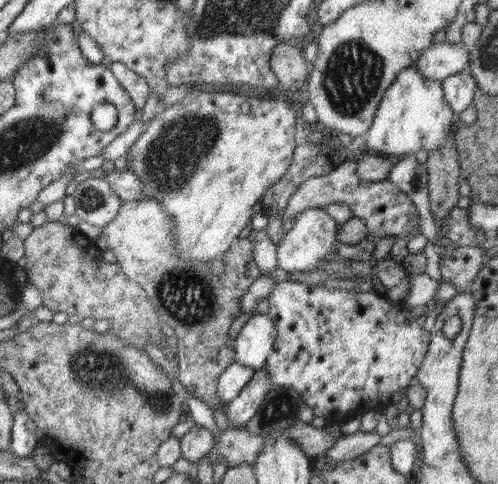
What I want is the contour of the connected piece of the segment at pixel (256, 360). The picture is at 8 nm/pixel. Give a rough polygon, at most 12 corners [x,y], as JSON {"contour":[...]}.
{"contour":[[256,313],[233,341],[235,362],[260,370],[277,329]]}

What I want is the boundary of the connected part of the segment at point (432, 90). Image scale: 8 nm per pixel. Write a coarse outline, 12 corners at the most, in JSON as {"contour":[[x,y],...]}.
{"contour":[[413,64],[384,93],[364,147],[443,147],[457,116]]}

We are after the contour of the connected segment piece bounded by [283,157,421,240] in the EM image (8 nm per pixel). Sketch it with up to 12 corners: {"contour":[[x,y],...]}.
{"contour":[[357,161],[302,183],[284,220],[339,202],[373,239],[418,235],[411,198],[355,177]]}

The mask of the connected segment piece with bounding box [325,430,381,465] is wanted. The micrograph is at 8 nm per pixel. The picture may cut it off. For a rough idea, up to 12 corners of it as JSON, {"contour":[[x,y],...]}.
{"contour":[[376,430],[343,434],[325,453],[327,465],[358,459],[378,445]]}

